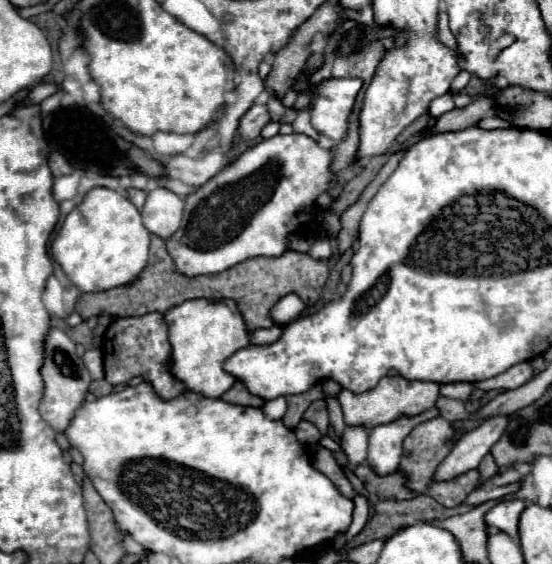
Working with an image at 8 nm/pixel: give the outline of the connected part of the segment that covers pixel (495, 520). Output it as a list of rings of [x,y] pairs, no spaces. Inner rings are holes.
[[[504,500],[486,514],[486,524],[498,532],[518,538],[518,516],[522,516],[522,508],[526,508],[526,502],[522,500]]]

